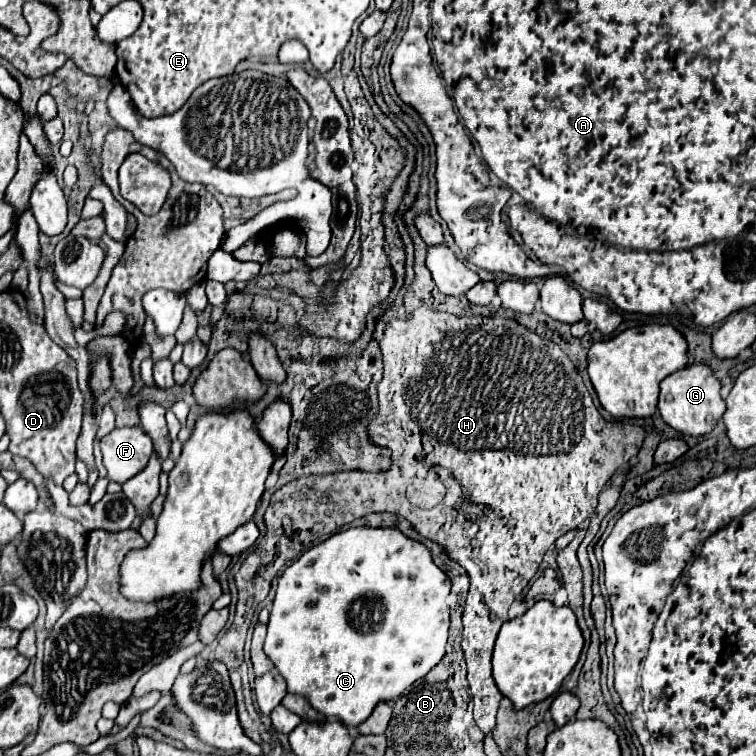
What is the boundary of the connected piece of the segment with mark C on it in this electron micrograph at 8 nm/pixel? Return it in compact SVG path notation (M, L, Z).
M371 526L347 528L343 532L333 534L327 540L315 544L313 548L305 550L303 556L281 574L281 578L277 582L277 594L273 600L269 624L267 624L265 654L273 662L277 672L281 672L281 676L285 678L289 694L299 694L299 696L307 698L309 704L321 714L335 714L337 720L341 720L349 728L349 734L355 738L357 726L373 714L373 708L379 702L387 702L391 698L401 696L405 692L405 688L409 688L415 680L423 678L445 656L449 624L451 624L451 608L447 604L449 590L451 590L451 578L433 562L431 550L423 542L405 536L397 528L371 528Z

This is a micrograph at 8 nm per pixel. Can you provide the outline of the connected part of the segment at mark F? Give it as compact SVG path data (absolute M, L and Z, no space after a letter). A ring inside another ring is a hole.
M139 426L115 428L101 438L101 454L107 478L123 484L147 466L153 454L153 444Z

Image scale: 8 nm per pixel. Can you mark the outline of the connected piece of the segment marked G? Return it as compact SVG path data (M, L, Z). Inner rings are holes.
M691 364L685 370L679 370L667 376L661 382L661 396L659 396L659 412L667 426L673 430L687 434L687 436L703 436L709 434L715 424L725 414L725 402L721 400L721 384L713 376L711 368L705 364Z

